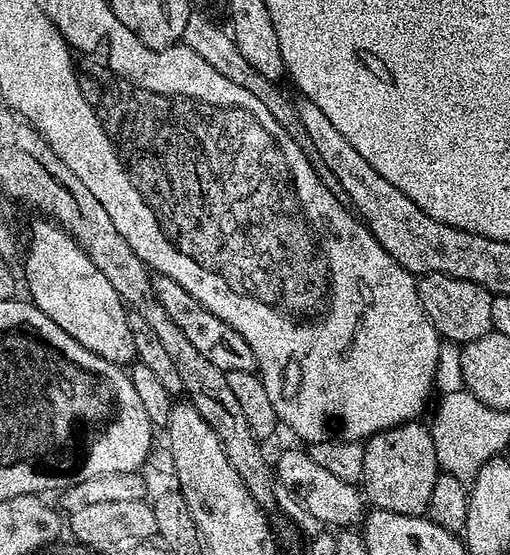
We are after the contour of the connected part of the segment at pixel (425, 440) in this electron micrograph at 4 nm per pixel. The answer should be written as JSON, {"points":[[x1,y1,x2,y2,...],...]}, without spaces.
{"points":[[419,420,407,421,383,429,381,433,375,433,363,442,366,463,362,493,375,508,415,517,427,514,430,491,434,491,434,483,441,470,435,458,430,428,427,424,420,424]]}

